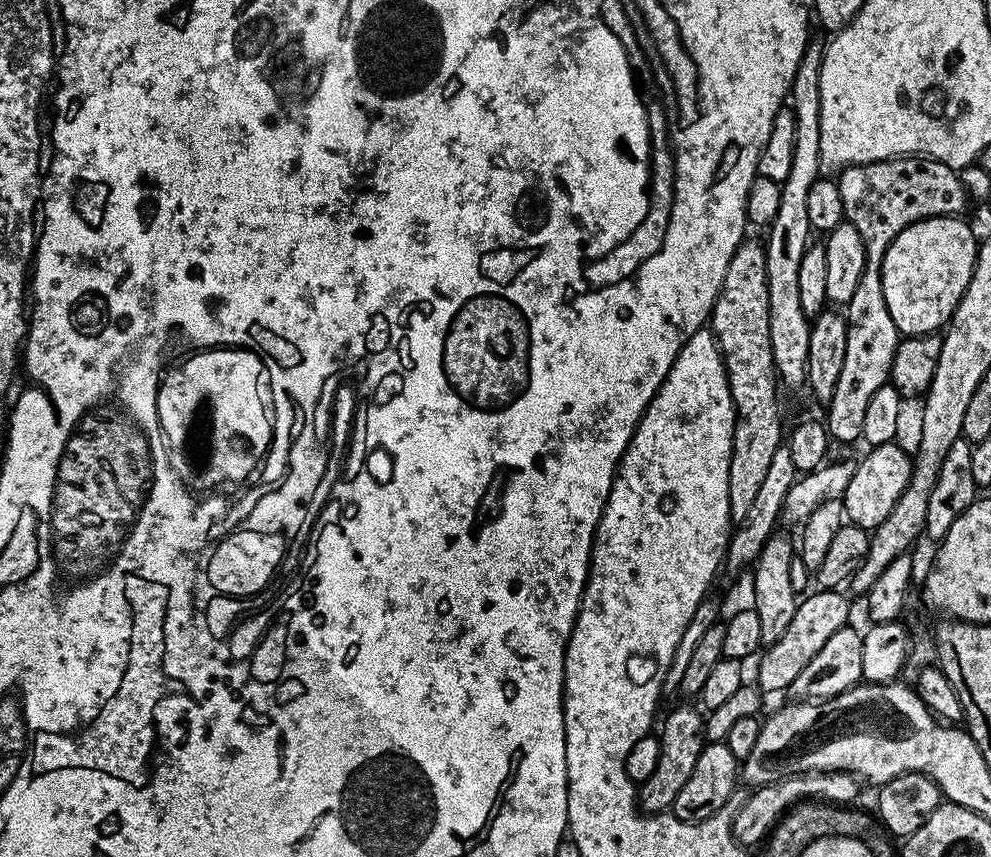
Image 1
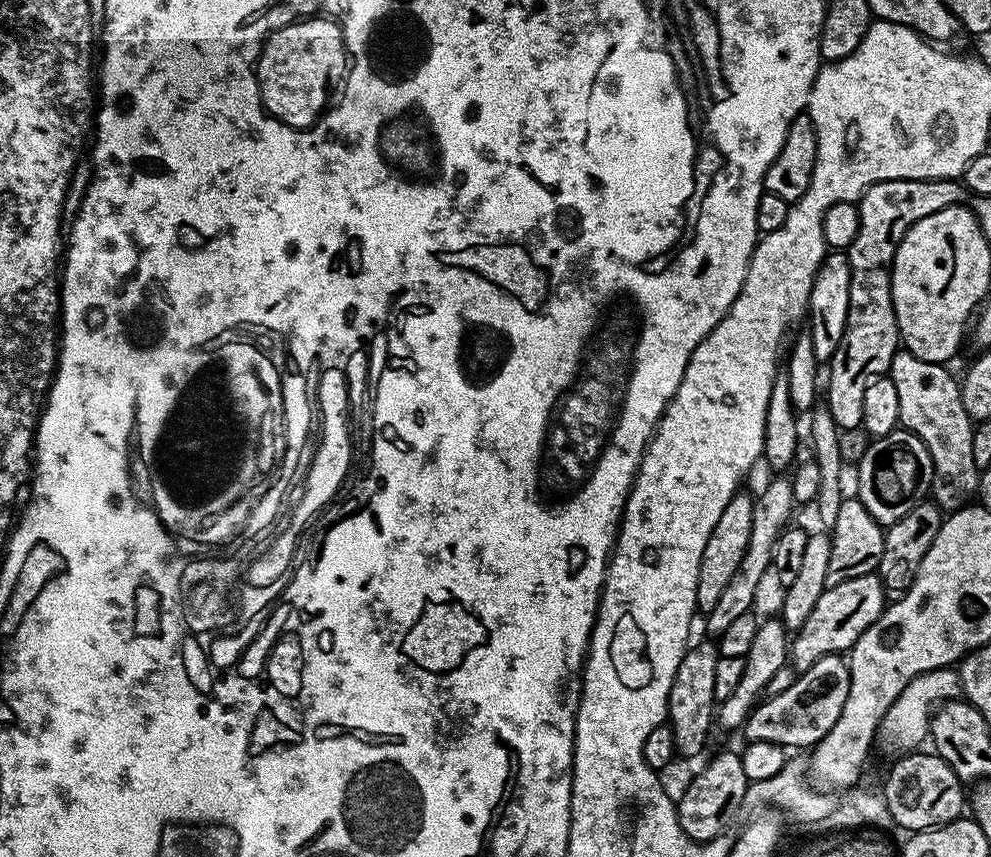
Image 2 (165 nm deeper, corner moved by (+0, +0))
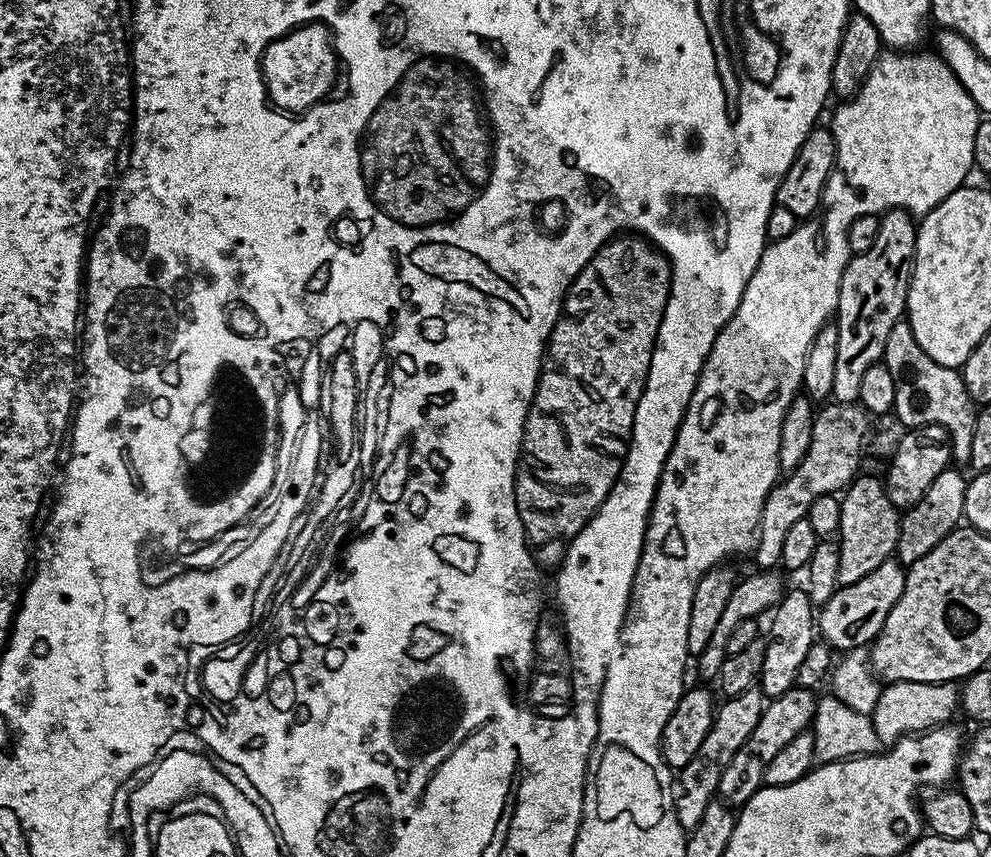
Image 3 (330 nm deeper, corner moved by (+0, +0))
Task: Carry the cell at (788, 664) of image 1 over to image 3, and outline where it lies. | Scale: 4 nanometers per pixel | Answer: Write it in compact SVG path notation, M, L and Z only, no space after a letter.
M893 558L882 562L882 566L866 574L866 578L858 578L858 582L837 587L836 593L819 609L819 639L841 653L871 645L902 594L905 575L900 561Z

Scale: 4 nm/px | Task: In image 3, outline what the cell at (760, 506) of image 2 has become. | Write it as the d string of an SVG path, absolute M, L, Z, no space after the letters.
M828 402L821 408L815 413L810 446L801 464L777 482L762 506L760 527L756 529L754 541L757 569L772 570L780 564L786 533L790 526L794 526L794 522L807 517L810 502L814 502L814 498L839 493L847 488L860 472L862 453L870 432L869 413L865 412L859 403Z

